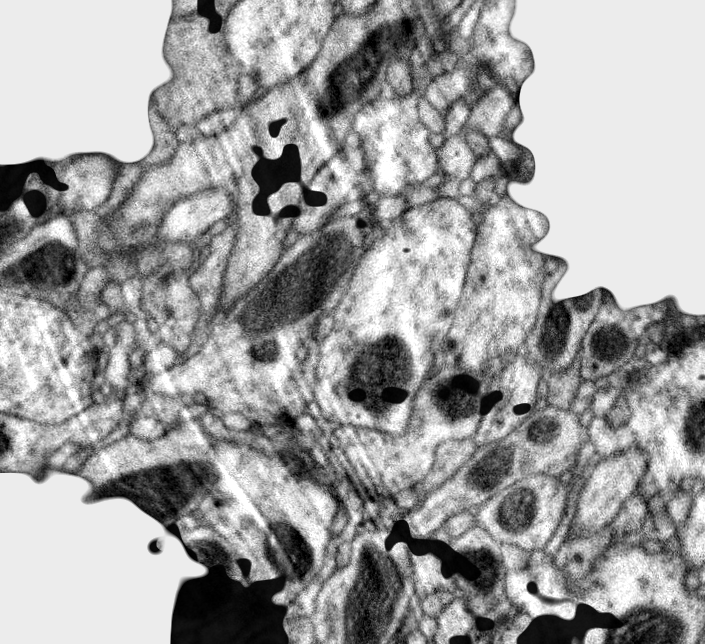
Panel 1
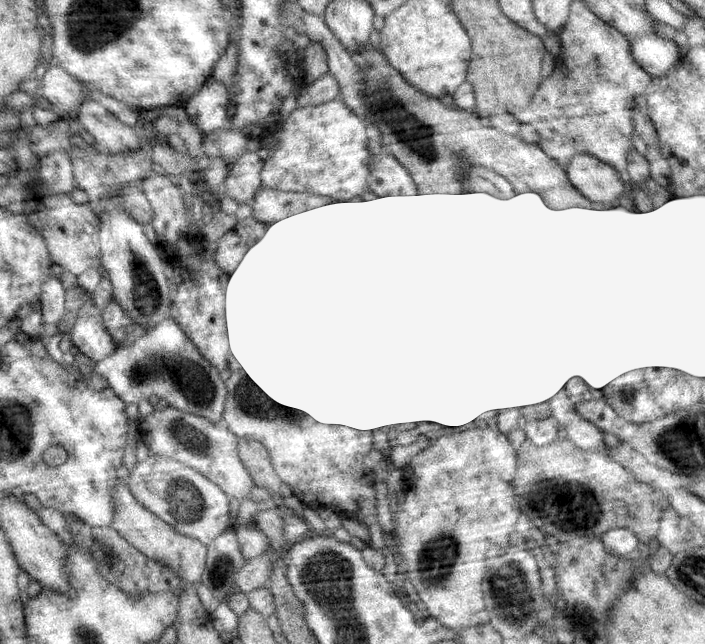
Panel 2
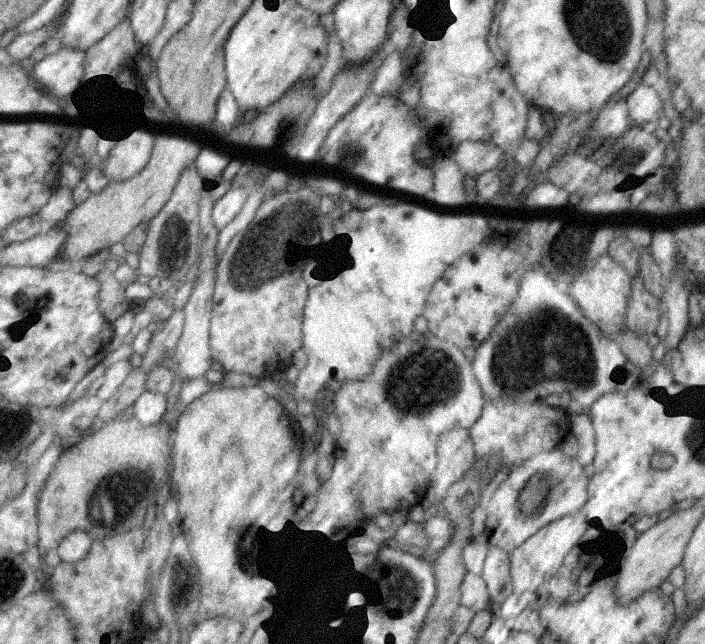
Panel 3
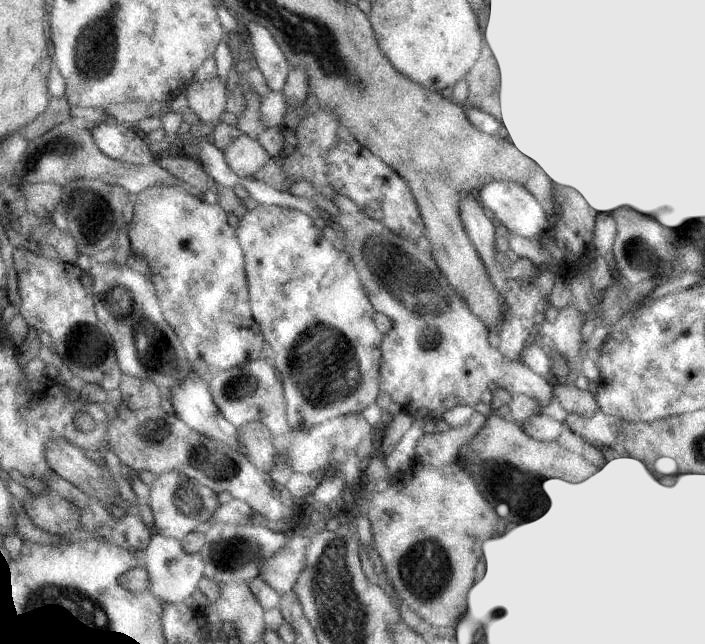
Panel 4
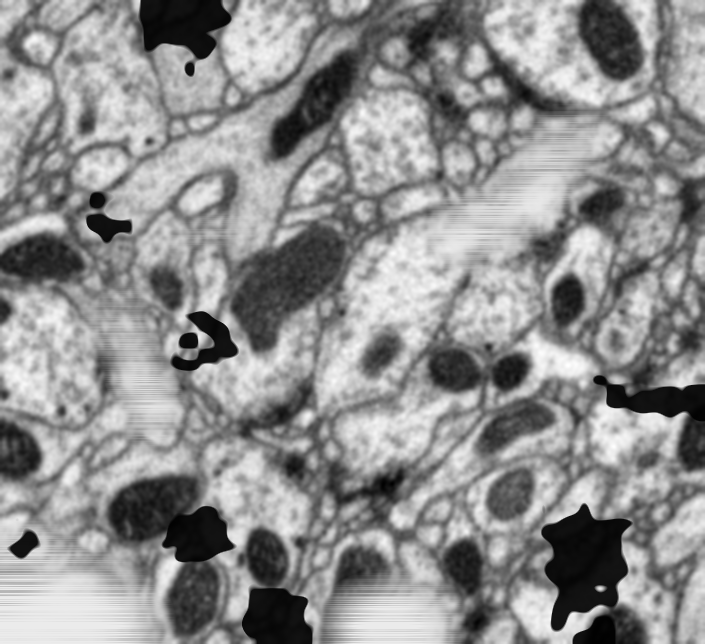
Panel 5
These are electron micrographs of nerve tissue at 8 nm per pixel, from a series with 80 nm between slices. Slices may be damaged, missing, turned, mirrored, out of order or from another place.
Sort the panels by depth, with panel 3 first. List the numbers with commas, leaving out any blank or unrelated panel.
3, 2, 5, 1, 4

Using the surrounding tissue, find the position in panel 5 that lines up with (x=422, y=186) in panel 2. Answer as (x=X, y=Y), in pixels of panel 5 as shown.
(x=283, y=188)

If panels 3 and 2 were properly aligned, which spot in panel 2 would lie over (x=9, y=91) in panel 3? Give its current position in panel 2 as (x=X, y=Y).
(x=698, y=68)

